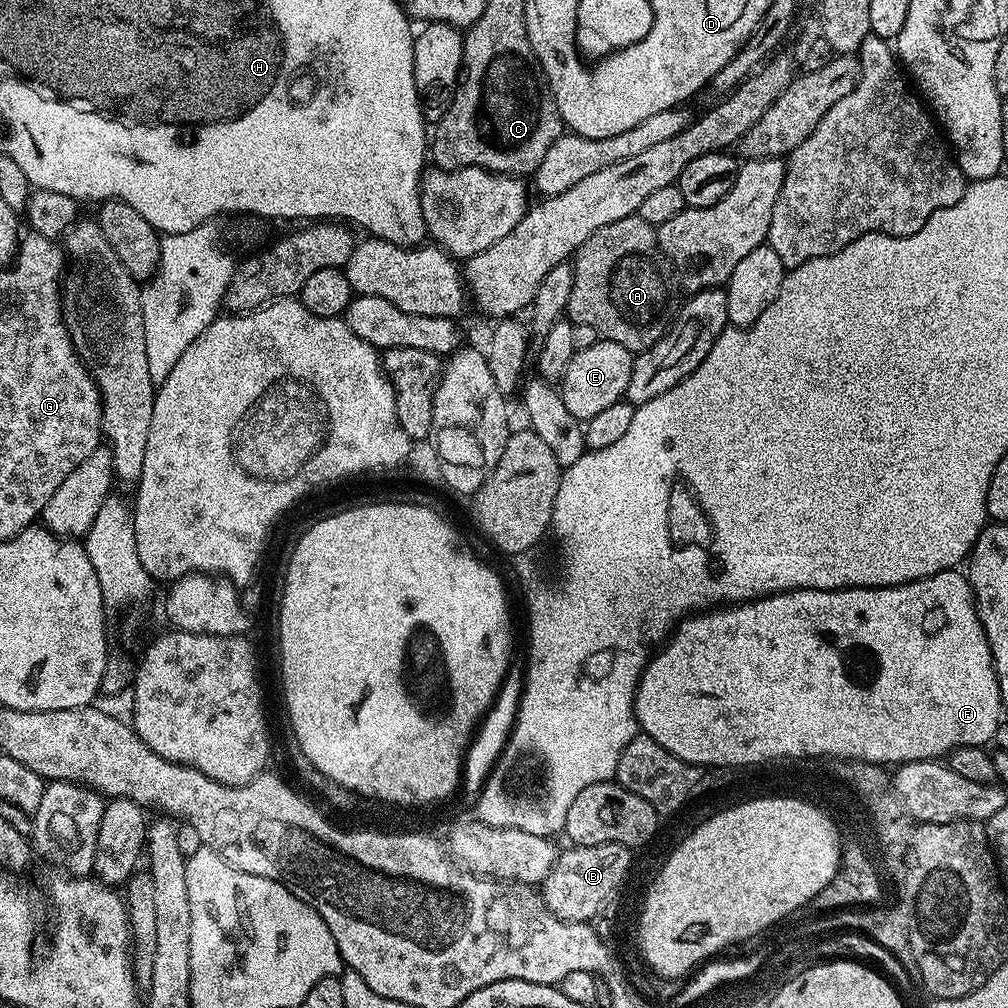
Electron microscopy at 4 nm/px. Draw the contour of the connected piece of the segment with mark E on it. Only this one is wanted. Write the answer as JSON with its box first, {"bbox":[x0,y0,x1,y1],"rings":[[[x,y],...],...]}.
{"bbox":[558,338,633,422],"rings":[[[603,338],[586,349],[576,350],[574,358],[570,358],[570,366],[566,366],[566,374],[558,381],[562,401],[576,420],[583,422],[594,418],[594,414],[606,410],[606,406],[614,406],[614,402],[625,399],[633,359],[633,353],[628,352],[626,346]]]}

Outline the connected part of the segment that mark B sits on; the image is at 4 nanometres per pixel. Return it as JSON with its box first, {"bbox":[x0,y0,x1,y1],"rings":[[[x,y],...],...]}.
{"bbox":[542,844,633,922],"rings":[[[599,844],[598,846],[568,846],[556,857],[550,874],[542,885],[544,905],[560,920],[591,922],[596,915],[609,907],[612,895],[628,876],[633,853],[622,844]]]}

